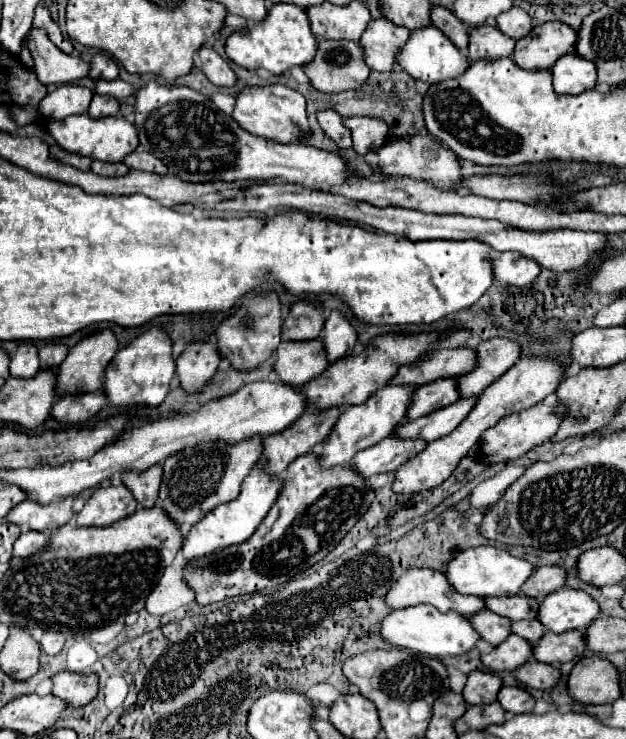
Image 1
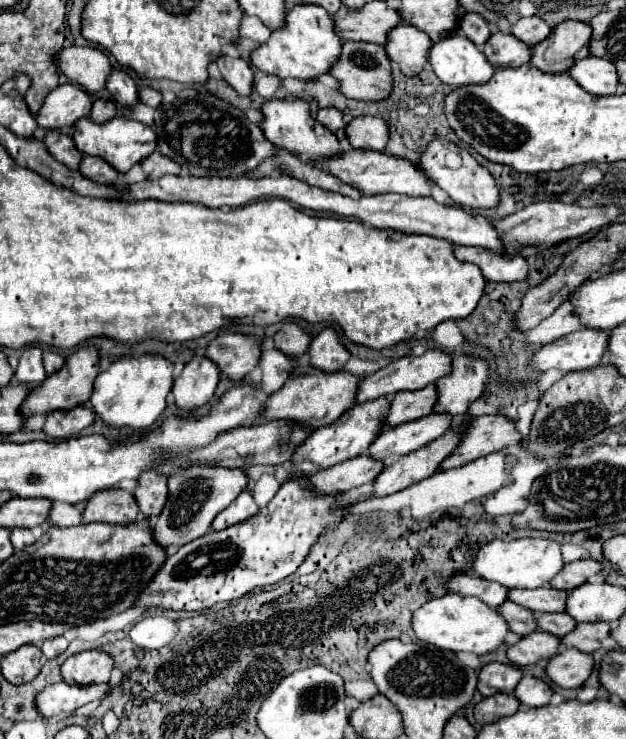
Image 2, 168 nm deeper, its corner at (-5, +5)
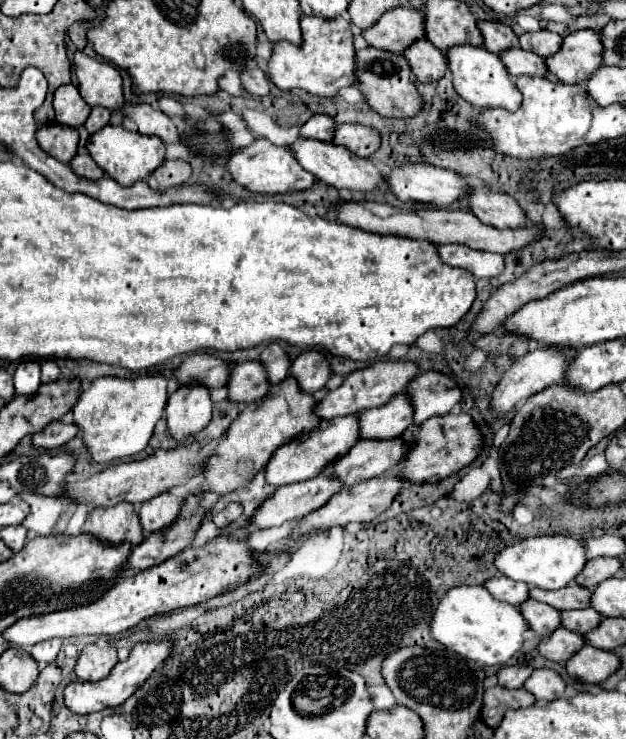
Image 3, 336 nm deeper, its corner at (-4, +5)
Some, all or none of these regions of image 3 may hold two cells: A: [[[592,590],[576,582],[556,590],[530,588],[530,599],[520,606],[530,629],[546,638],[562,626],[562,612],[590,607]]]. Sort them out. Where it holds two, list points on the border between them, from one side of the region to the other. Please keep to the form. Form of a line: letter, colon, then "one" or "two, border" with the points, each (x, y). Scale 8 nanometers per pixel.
A: two, border (530, 598), (555, 606), (561, 612)

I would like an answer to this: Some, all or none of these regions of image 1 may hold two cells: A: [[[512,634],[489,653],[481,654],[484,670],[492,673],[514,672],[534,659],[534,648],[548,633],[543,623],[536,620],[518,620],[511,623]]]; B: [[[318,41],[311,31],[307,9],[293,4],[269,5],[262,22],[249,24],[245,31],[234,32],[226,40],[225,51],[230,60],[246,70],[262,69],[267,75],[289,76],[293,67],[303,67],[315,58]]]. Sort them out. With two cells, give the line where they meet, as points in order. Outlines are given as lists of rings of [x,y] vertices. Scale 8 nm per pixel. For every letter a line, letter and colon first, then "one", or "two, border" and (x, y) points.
A: two, border (512, 633), (514, 632), (528, 639), (534, 645)
B: one

